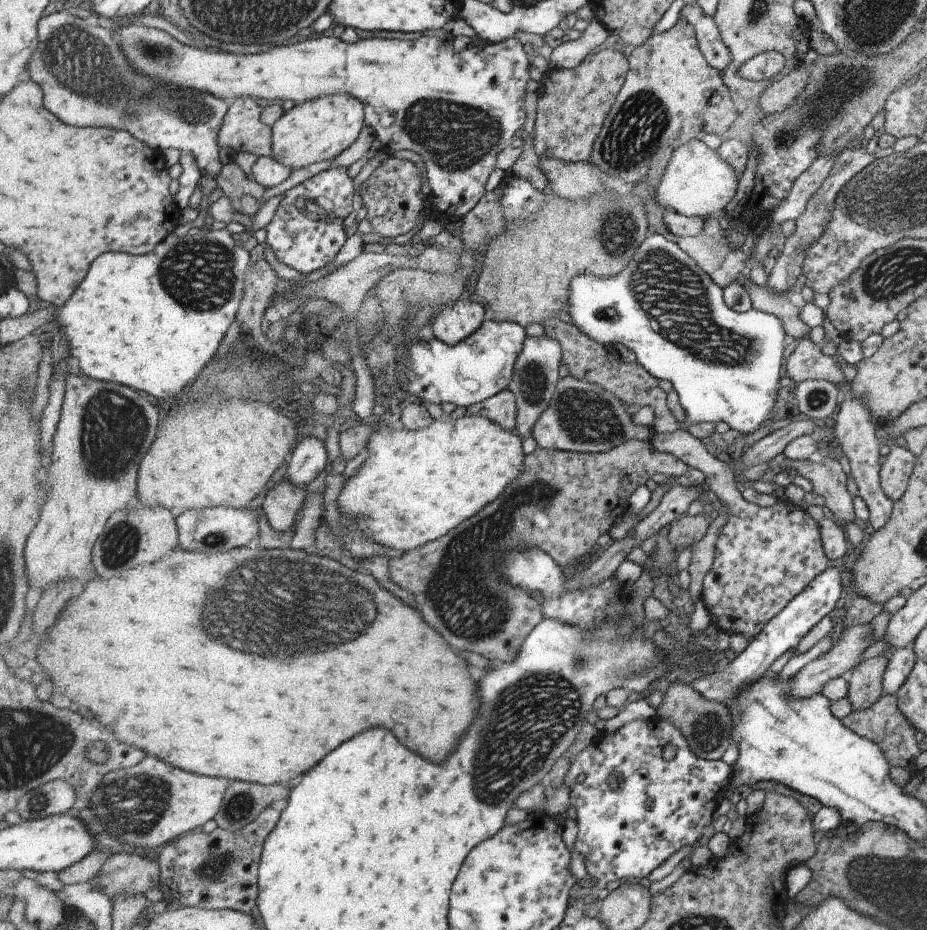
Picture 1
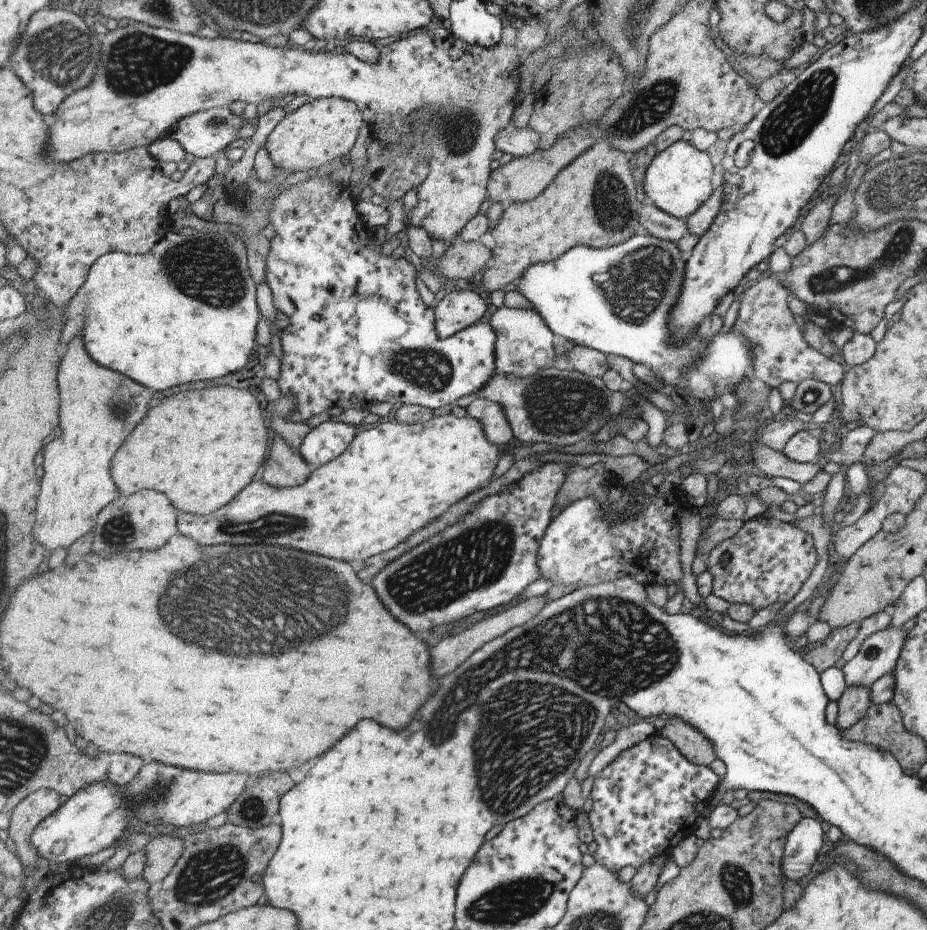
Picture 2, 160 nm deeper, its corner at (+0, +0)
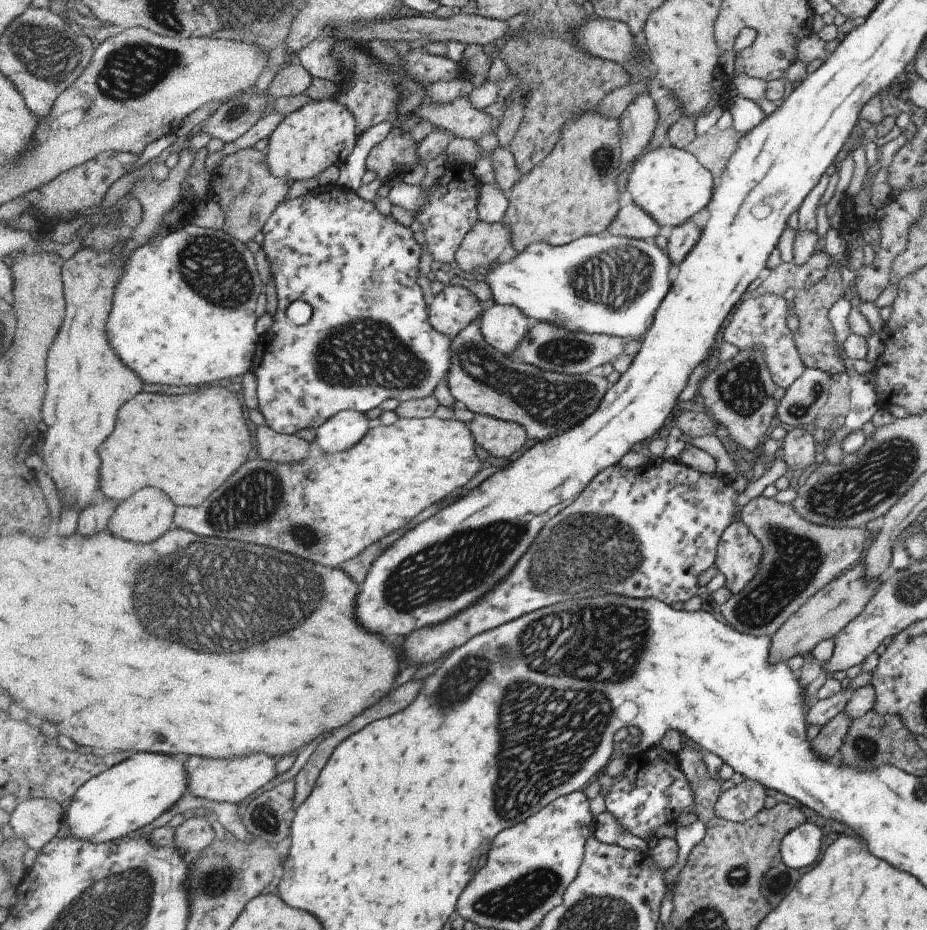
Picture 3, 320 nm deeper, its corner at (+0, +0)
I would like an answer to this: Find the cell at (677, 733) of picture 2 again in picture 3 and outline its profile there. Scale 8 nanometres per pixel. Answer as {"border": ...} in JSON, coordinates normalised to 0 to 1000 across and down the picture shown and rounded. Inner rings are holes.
{"border":[[[738,802],[730,812],[737,832],[743,841],[743,845],[750,852],[750,869],[746,874],[751,882],[761,887],[769,884],[771,878],[771,861],[773,860],[780,844],[775,838],[769,838],[763,830],[763,824],[758,822],[761,808],[752,809],[748,804]]]}

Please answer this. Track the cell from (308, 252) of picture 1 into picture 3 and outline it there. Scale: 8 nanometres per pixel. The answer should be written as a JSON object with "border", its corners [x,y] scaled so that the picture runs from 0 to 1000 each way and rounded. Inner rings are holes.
{"border":[[[364,196],[361,199],[348,200],[346,202],[341,202],[338,206],[334,206],[330,210],[326,210],[320,212],[319,214],[313,216],[305,216],[298,225],[297,228],[292,231],[292,234],[288,238],[288,241],[284,244],[283,251],[285,252],[285,260],[284,260],[284,269],[287,273],[287,277],[289,283],[291,284],[292,297],[294,299],[294,303],[297,309],[299,310],[299,322],[300,328],[298,334],[294,338],[293,349],[291,354],[282,359],[283,365],[279,366],[278,372],[278,382],[276,383],[276,391],[275,391],[275,404],[277,409],[277,428],[278,428],[278,441],[285,447],[286,456],[290,457],[292,460],[296,460],[299,465],[317,468],[323,465],[323,462],[329,462],[332,460],[333,462],[341,463],[343,460],[346,460],[348,456],[351,456],[356,449],[359,449],[365,443],[371,442],[372,440],[383,440],[385,443],[400,443],[402,439],[407,439],[407,437],[411,437],[415,430],[420,430],[420,428],[426,428],[431,433],[435,431],[440,431],[443,429],[455,429],[462,426],[465,426],[467,422],[469,422],[469,417],[471,417],[471,413],[476,411],[476,409],[484,409],[485,404],[485,396],[489,395],[489,363],[485,360],[478,359],[474,357],[465,347],[464,347],[464,339],[463,334],[458,334],[458,314],[455,311],[455,306],[452,303],[452,275],[454,275],[455,262],[452,262],[450,258],[448,258],[448,252],[446,252],[446,247],[443,247],[443,243],[435,243],[435,241],[430,241],[423,231],[413,232],[407,224],[405,224],[405,219],[401,216],[396,216],[389,213],[387,209],[381,203],[373,201],[372,199],[366,198]],[[318,323],[326,323],[332,326],[337,331],[337,340],[332,347],[328,349],[320,349],[314,346],[312,342],[310,342],[310,331],[318,325]]]}

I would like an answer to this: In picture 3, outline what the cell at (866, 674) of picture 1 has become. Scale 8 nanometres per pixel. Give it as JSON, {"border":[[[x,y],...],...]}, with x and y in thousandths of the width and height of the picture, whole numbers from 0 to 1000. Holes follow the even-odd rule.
{"border":[[[907,763],[885,783],[881,790],[873,798],[874,804],[883,814],[901,817],[905,813],[906,802],[915,787],[917,776],[918,774]]]}

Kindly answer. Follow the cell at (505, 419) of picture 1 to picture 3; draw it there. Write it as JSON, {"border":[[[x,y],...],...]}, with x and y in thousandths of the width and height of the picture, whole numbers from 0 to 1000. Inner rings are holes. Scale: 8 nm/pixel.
{"border":[[[512,444],[505,457],[516,477],[525,484],[529,490],[542,497],[569,477],[569,461],[553,453],[544,453],[530,446]]]}

